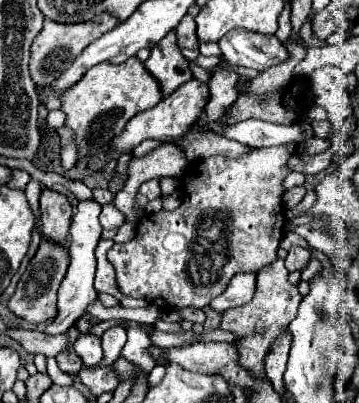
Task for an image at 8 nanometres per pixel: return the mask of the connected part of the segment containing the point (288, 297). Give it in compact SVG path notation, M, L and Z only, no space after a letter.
M276 259L274 263L270 263L270 267L262 267L262 271L258 271L258 281L256 281L256 295L254 301L238 307L238 309L230 309L224 311L222 315L222 323L220 329L230 331L236 335L236 339L232 341L234 349L238 351L238 363L242 369L246 369L250 373L250 377L266 381L266 369L264 369L264 359L270 353L272 345L276 343L276 339L282 337L282 333L288 329L290 321L294 319L298 305L302 301L302 295L298 293L298 289L288 281L288 271L284 265L284 259Z

